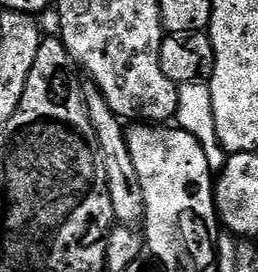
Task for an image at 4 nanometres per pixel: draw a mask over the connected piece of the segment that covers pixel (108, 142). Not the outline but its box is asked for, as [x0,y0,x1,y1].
[84,85,146,225]

